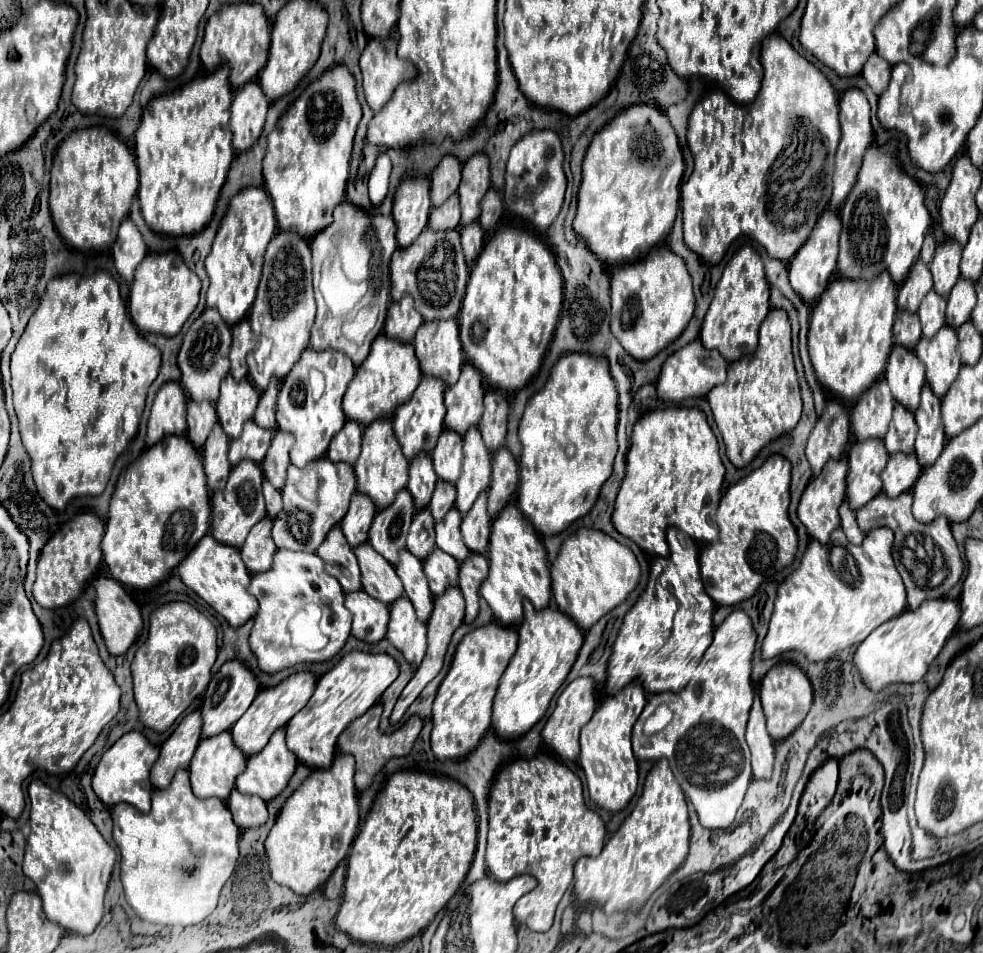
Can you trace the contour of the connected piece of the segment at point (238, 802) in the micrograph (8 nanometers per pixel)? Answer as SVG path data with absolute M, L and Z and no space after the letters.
M238 789L232 791L232 795L228 799L228 809L232 813L234 823L240 829L258 827L268 819L266 801L262 797L258 797L258 795L244 795Z

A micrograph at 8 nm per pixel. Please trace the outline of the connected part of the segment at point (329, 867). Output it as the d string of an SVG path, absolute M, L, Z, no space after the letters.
M338 755L330 769L312 771L300 789L288 797L264 845L270 877L298 895L322 887L346 857L358 829L358 793L354 787L354 757Z

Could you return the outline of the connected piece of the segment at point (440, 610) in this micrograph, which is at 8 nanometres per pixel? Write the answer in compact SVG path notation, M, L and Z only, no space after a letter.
M458 587L446 589L446 593L442 593L440 597L434 597L434 613L432 613L432 617L430 617L428 623L426 623L426 625L428 625L428 651L426 651L426 657L424 657L420 669L416 669L414 677L410 679L410 683L406 685L406 689L402 691L398 703L394 705L394 711L392 711L392 715L390 715L390 723L392 723L392 725L396 725L396 723L402 719L402 715L404 715L406 709L416 701L416 697L422 693L422 689L440 673L440 669L442 669L442 665L444 665L444 655L446 655L448 643L450 643L454 631L462 625L462 619L464 619L464 597L462 597L462 593L460 593Z

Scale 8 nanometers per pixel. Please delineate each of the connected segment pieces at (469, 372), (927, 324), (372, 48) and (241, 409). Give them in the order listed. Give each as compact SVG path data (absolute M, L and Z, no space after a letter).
M464 365L462 375L456 385L448 387L444 393L446 417L444 425L458 435L464 435L470 427L478 427L484 409L484 387L480 371L472 365Z
M930 291L918 309L924 337L934 337L938 329L944 327L944 311L946 311L946 299Z
M392 37L370 39L360 57L366 101L374 113L378 113L386 105L386 101L402 81L416 77L416 67L408 61L398 59L396 45L398 43Z
M228 375L222 381L216 413L218 413L218 421L224 433L230 439L240 437L244 423L252 419L256 411L258 399L260 399L260 391L256 389L256 385L252 385L248 377L236 381L232 375Z

